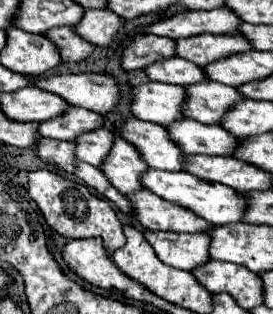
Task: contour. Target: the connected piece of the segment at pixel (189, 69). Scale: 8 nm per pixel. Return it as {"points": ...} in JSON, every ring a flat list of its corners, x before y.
{"points":[[172,57,172,61,162,61,160,65,148,65,148,69,144,71,152,81,160,81,160,83,196,85,208,81,204,69,192,65,192,61,184,61,184,59,180,61,178,57]]}

